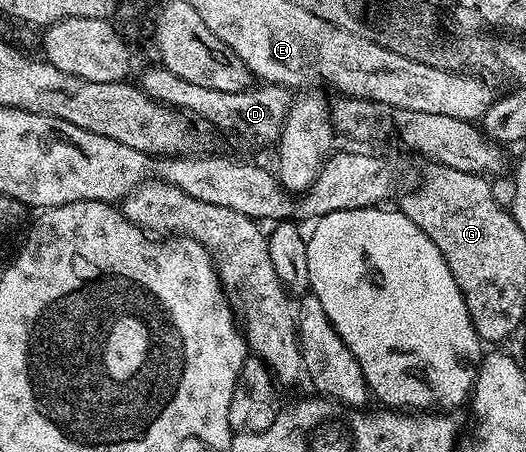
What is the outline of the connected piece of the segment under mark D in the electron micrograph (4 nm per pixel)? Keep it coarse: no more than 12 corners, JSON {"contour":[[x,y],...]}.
{"contour":[[161,66],[140,87],[154,100],[274,145],[293,104],[274,84],[218,92]]}

